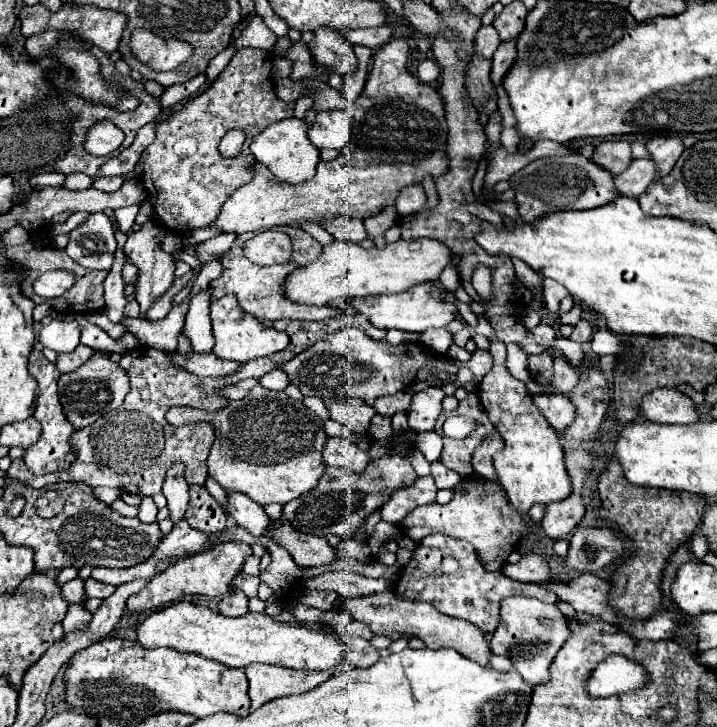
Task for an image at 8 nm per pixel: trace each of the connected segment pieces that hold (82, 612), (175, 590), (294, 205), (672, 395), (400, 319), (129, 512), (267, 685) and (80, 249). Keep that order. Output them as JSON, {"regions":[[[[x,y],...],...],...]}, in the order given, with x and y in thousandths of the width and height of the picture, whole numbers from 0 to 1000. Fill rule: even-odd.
{"regions":[[[[98,829],[95,832],[95,840],[92,840],[92,849],[86,854],[89,871],[106,868],[106,865],[117,865],[126,851],[128,851],[128,843],[120,840],[117,829]]],[[[321,744],[321,747],[310,747],[287,761],[254,769],[243,777],[237,777],[232,785],[220,788],[206,805],[201,805],[198,813],[192,813],[190,818],[181,818],[176,827],[176,840],[181,843],[198,843],[206,838],[223,838],[234,829],[243,829],[248,824],[254,824],[257,818],[293,818],[293,821],[310,821],[312,816],[318,816],[318,805],[321,799],[338,785],[338,774],[340,769],[351,763],[349,750],[338,747],[338,744]]],[[[550,51],[524,70],[510,120],[485,150],[491,161],[488,194],[469,219],[446,221],[441,227],[441,241],[416,254],[382,249],[377,235],[354,221],[349,227],[354,238],[351,249],[329,260],[315,279],[310,279],[310,293],[304,293],[304,304],[293,312],[343,320],[388,309],[418,309],[427,304],[452,307],[474,296],[510,301],[524,296],[536,282],[547,282],[561,257],[586,252],[591,241],[616,241],[625,230],[619,216],[625,177],[616,133],[608,122],[586,114],[569,100],[566,78],[569,59],[558,51]],[[522,199],[530,199],[530,224],[522,213]],[[499,219],[508,221],[508,230],[494,224]]],[[[912,535],[898,543],[893,571],[912,582],[968,582],[974,576],[962,546],[946,535]]],[[[589,389],[580,392],[563,403],[552,406],[533,406],[533,409],[508,409],[508,411],[471,411],[463,414],[460,420],[483,425],[483,417],[499,431],[513,436],[513,442],[527,450],[527,453],[558,453],[558,455],[572,455],[572,458],[589,458],[600,450],[622,450],[636,431],[636,420],[622,417],[614,411],[608,389]]],[[[162,686],[162,689],[156,692],[156,697],[159,697],[167,708],[173,708],[173,711],[190,711],[190,708],[192,708],[192,697],[190,697],[190,695],[179,695],[179,692],[173,692],[170,686]]],[[[346,915],[340,923],[349,939],[349,978],[388,959],[430,953],[463,928],[463,923],[410,923],[382,915]]],[[[145,293],[123,296],[117,307],[98,318],[98,331],[92,337],[92,348],[123,370],[151,373],[159,362],[159,345],[162,329],[156,307]]]]}

